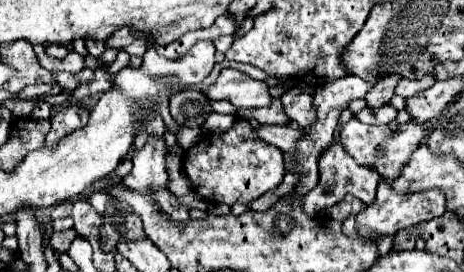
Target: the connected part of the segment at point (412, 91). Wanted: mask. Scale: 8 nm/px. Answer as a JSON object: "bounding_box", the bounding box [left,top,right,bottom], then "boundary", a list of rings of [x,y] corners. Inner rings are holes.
{"bounding_box":[395,73,435,99],"boundary":[[[431,73],[425,75],[423,79],[415,79],[415,81],[403,77],[403,79],[399,79],[399,83],[397,83],[397,87],[395,87],[395,95],[407,99],[407,97],[411,97],[411,95],[419,95],[419,93],[425,91],[427,87],[431,87],[431,83],[435,83]]]}

